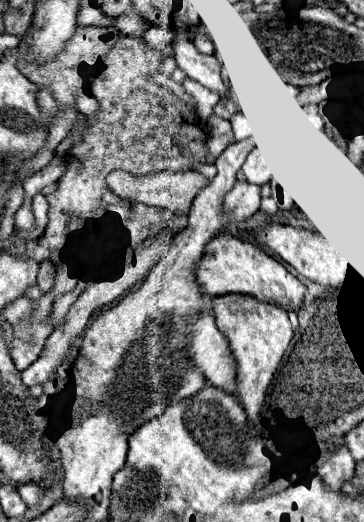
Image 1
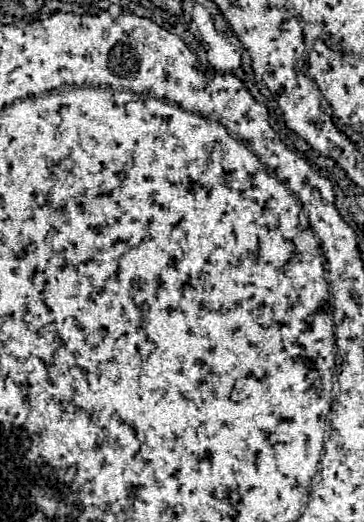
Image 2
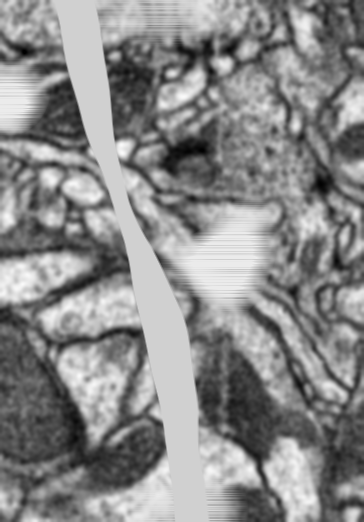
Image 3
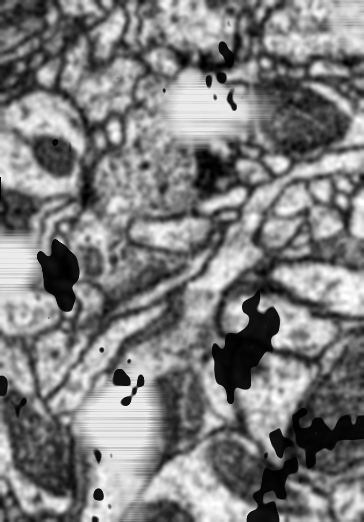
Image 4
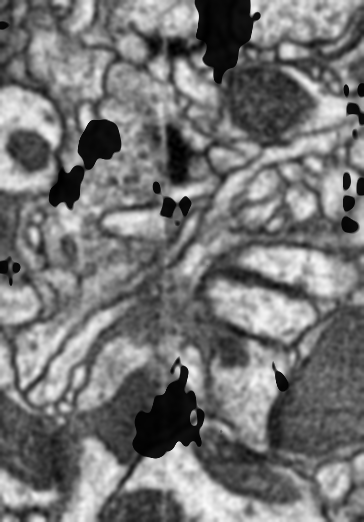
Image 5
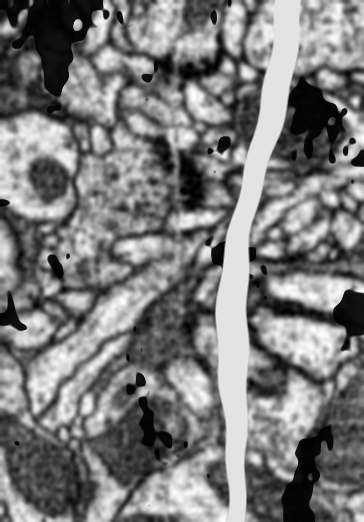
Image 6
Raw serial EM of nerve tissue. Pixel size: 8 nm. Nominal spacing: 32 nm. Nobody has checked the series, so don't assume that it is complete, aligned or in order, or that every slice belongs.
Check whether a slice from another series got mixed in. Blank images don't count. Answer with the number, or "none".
2

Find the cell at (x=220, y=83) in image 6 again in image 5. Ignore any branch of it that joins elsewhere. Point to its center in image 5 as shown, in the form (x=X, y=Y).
(x=267, y=102)

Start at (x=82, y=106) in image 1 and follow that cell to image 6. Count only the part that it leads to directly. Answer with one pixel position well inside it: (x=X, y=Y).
(x=101, y=142)

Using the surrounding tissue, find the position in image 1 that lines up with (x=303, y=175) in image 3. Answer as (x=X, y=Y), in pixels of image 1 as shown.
(x=86, y=146)

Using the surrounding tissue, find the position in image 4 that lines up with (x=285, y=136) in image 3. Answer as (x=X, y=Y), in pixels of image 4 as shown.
(x=127, y=150)

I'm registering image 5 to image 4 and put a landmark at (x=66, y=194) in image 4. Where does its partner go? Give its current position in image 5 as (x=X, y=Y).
(x=40, y=186)

